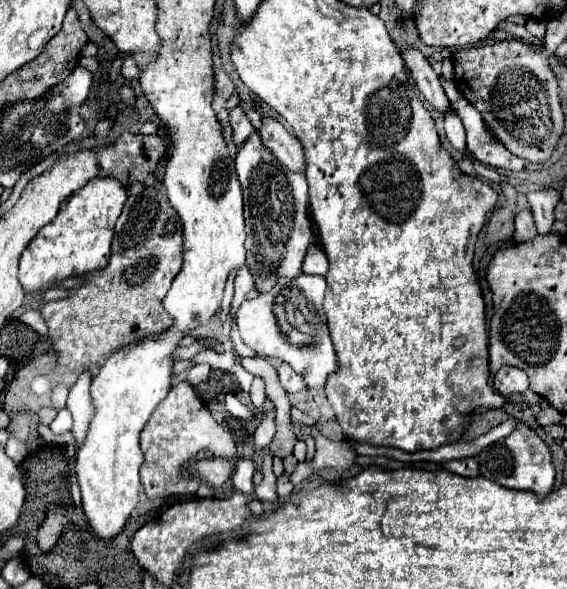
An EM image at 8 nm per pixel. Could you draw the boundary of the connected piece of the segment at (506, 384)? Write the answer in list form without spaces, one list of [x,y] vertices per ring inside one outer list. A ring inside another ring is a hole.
[[[502,367],[494,379],[494,389],[502,395],[510,395],[510,393],[524,393],[528,389],[528,375],[526,371],[518,369],[518,367]]]

